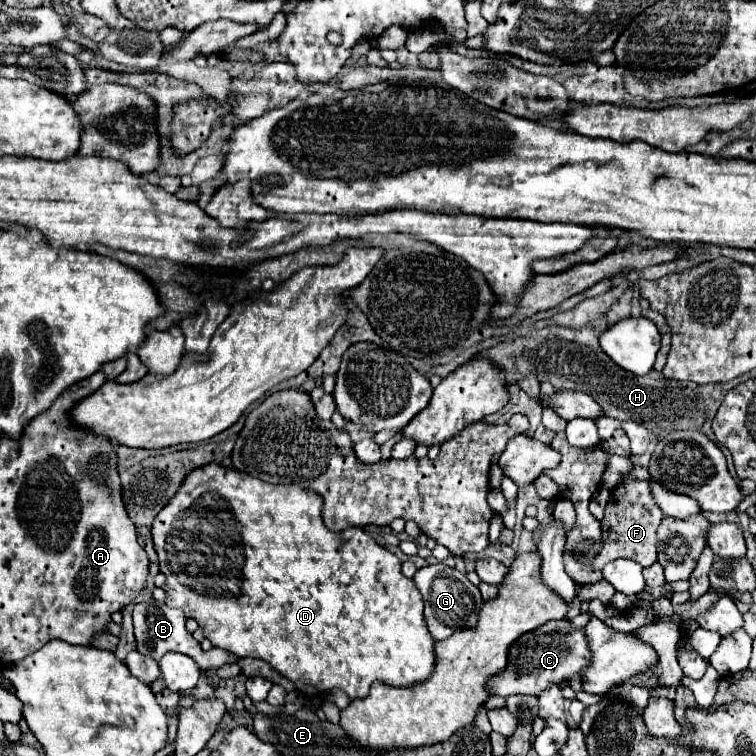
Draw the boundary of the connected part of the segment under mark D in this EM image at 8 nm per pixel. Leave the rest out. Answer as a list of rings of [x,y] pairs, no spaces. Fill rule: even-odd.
[[[209,463],[201,469],[195,469],[187,477],[187,483],[183,483],[179,495],[175,495],[175,499],[171,499],[171,503],[167,503],[167,507],[163,507],[163,511],[155,517],[151,533],[155,551],[159,555],[161,571],[167,577],[167,583],[163,587],[167,593],[165,603],[169,607],[183,609],[185,617],[193,617],[203,627],[205,637],[215,647],[235,653],[237,657],[257,657],[267,661],[283,677],[291,679],[295,687],[305,695],[311,695],[311,687],[317,689],[317,693],[341,689],[347,693],[349,699],[359,699],[369,693],[369,685],[373,681],[393,687],[411,687],[427,681],[435,671],[435,639],[427,629],[423,615],[423,599],[413,579],[407,579],[401,573],[401,561],[391,551],[377,545],[361,527],[349,527],[341,532],[329,531],[321,521],[321,499],[319,495],[315,495],[315,491],[307,491],[295,485],[269,485],[235,469]]]

